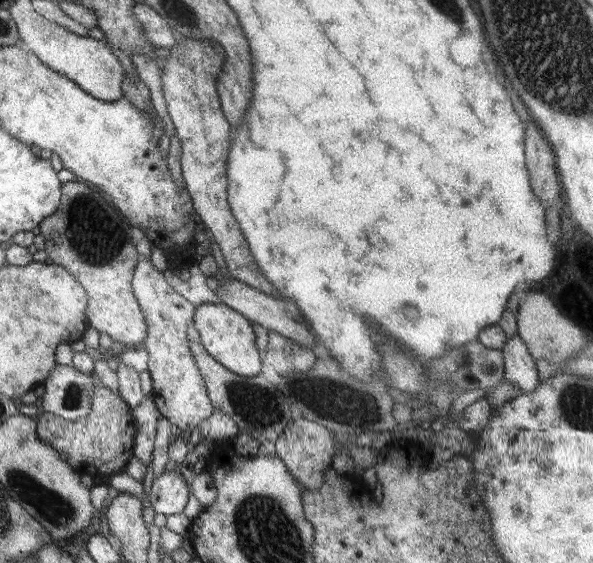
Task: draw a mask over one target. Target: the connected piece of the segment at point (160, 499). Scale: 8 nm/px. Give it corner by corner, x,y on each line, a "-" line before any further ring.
178,471
164,472
152,481
148,501
155,513
175,515
181,513
187,501
188,486

